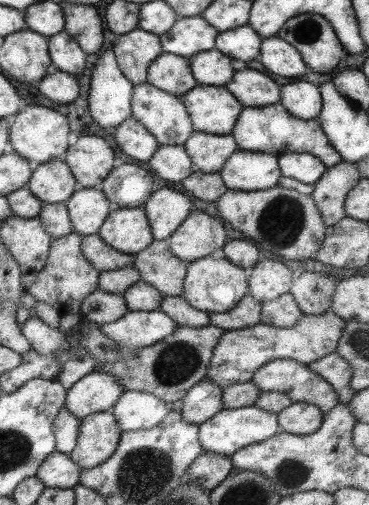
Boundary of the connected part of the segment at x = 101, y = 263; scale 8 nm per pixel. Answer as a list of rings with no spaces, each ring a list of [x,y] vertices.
[[[97,234],[81,235],[80,250],[83,257],[98,272],[123,269],[126,265],[134,265],[134,256],[124,254],[109,247]]]

